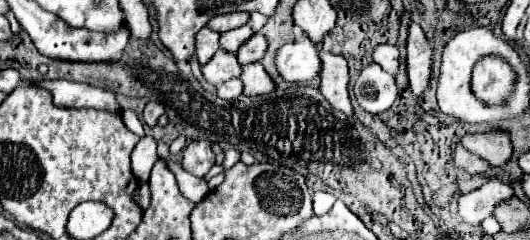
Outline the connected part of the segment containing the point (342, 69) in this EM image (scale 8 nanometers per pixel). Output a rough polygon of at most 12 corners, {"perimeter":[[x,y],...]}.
{"perimeter":[[322,44],[320,92],[334,110],[354,116],[348,98],[348,64]]}

